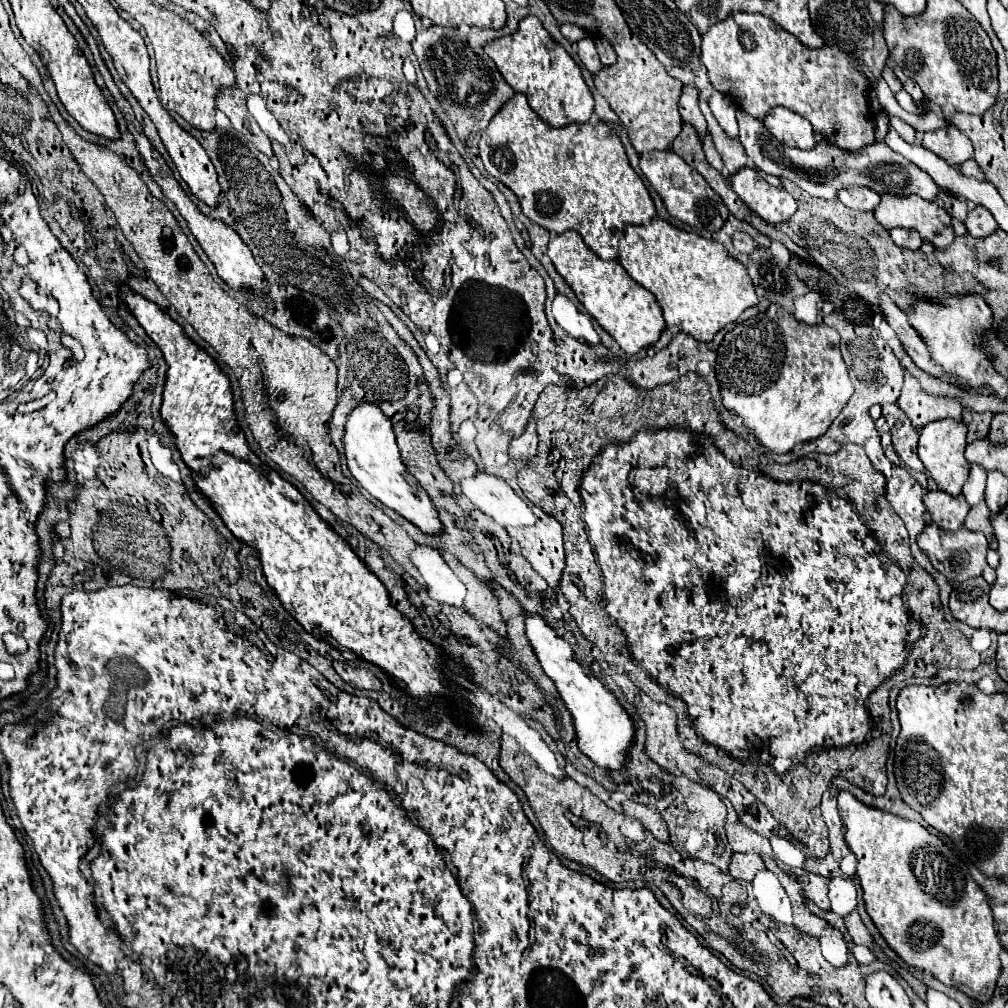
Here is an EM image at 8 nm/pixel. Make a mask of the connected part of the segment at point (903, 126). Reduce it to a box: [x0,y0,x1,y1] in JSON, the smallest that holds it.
[891,116,915,144]

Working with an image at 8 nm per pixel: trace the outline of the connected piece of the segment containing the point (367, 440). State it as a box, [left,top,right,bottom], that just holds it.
[345,402,443,536]

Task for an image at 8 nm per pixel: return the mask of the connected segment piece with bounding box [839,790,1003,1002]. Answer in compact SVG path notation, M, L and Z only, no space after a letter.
M839 792L839 814L845 824L845 842L857 856L857 876L863 888L867 914L875 922L885 942L909 964L933 974L947 986L965 992L977 1002L989 1002L995 982L1001 974L1001 940L995 934L995 920L983 888L971 878L963 858L939 836L931 834L919 822L911 822L891 812L871 808L851 792Z

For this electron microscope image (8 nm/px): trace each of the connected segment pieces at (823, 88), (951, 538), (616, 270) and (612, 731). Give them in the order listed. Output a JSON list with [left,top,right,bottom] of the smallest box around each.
[[701,12,875,152],[919,524,989,582],[547,230,665,354],[525,616,635,770]]

